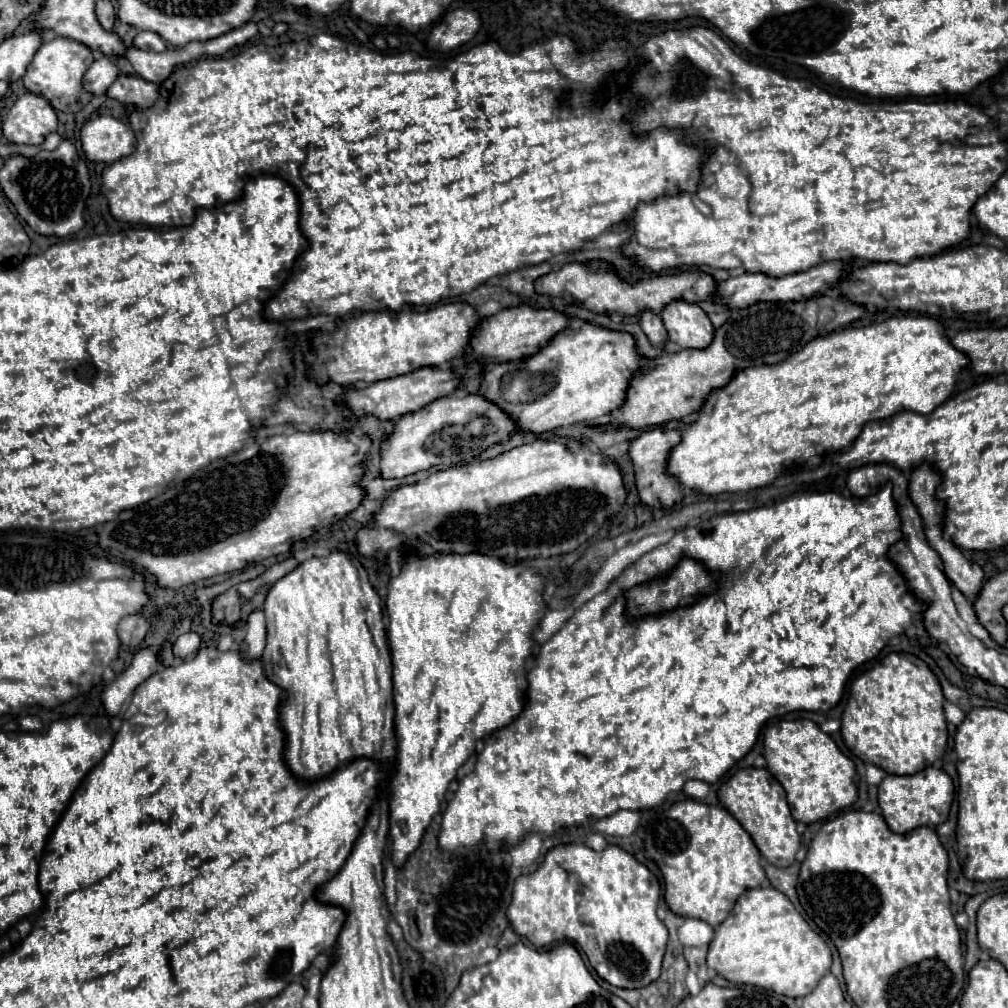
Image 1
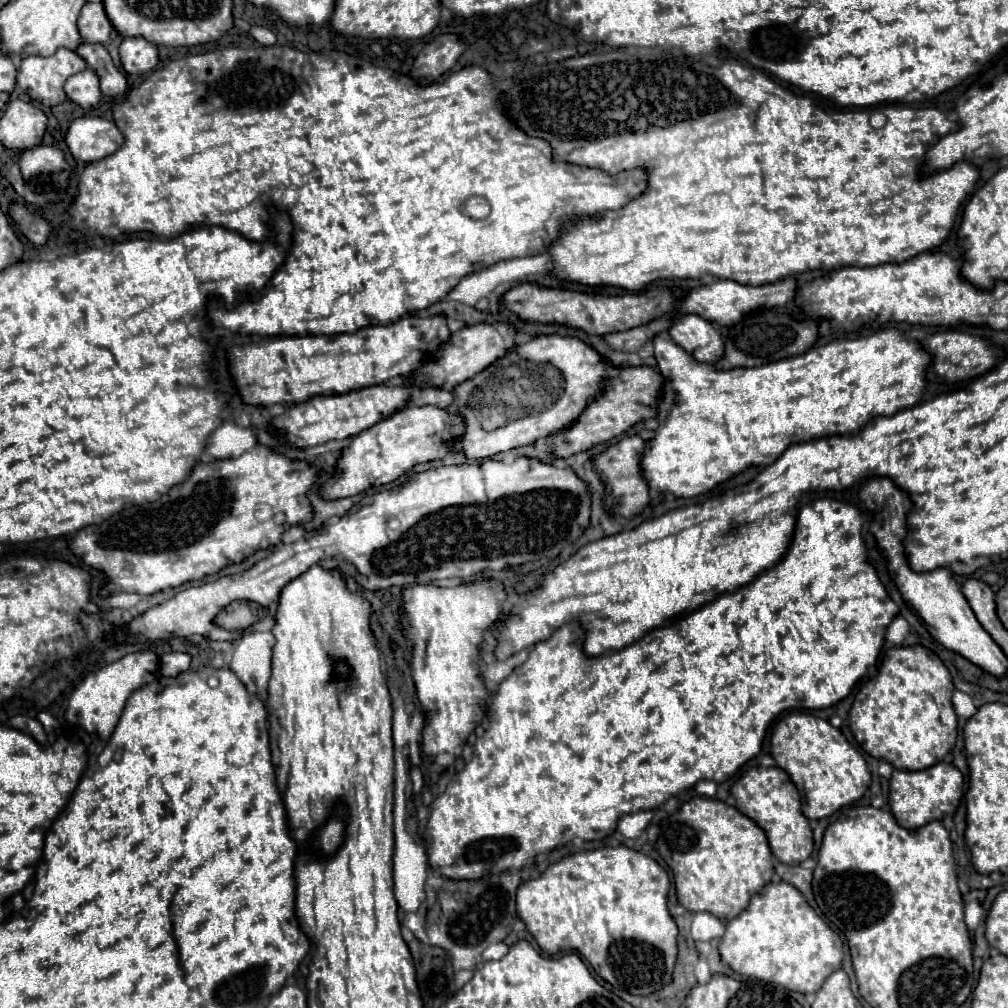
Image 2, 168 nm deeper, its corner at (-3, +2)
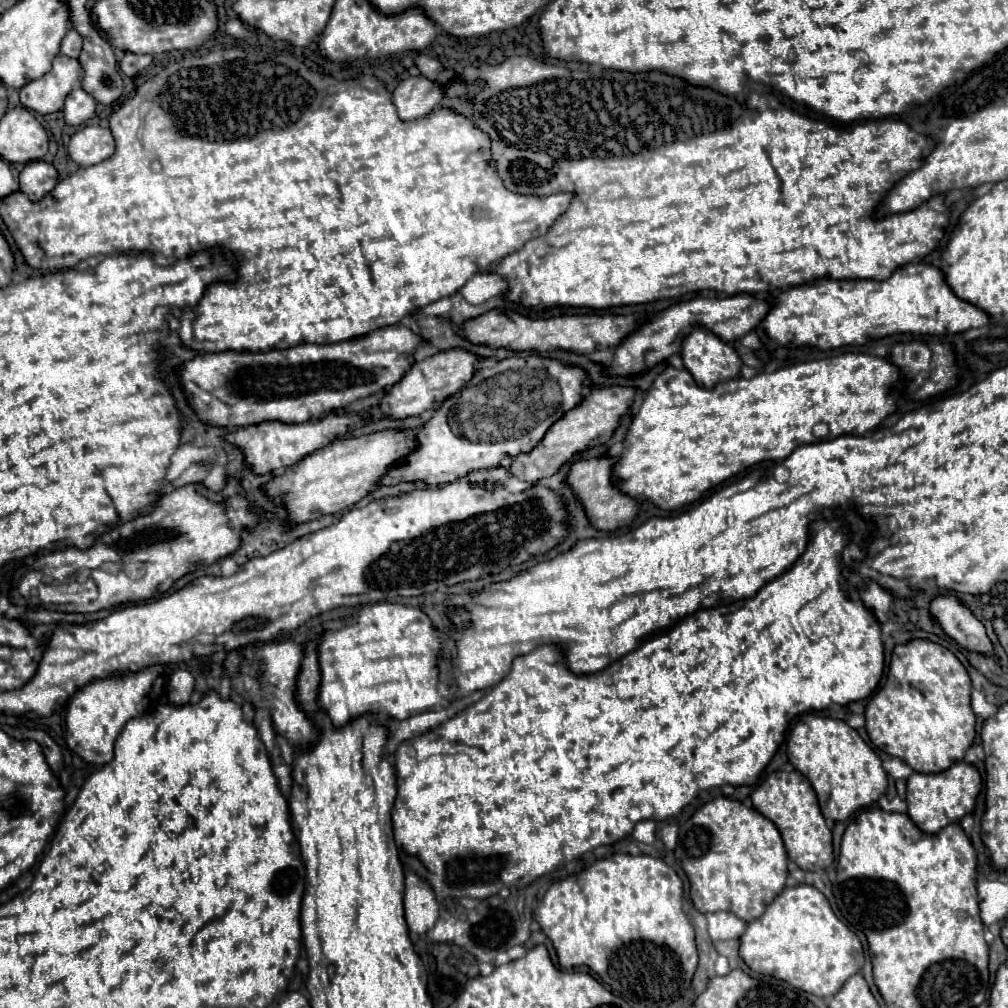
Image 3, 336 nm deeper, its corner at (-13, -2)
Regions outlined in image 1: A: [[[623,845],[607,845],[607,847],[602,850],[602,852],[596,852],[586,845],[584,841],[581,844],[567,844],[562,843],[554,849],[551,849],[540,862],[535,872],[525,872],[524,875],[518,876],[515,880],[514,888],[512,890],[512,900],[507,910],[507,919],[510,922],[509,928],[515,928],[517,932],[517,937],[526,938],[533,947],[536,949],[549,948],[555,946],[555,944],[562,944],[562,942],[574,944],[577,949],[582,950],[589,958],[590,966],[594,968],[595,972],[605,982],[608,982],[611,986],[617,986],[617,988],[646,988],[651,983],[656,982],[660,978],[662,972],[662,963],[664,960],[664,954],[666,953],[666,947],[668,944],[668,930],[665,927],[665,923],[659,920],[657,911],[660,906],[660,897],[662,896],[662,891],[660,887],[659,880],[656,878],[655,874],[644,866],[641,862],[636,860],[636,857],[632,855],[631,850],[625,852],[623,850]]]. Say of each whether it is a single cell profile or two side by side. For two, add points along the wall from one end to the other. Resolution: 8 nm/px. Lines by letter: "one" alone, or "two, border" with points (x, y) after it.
A: one

